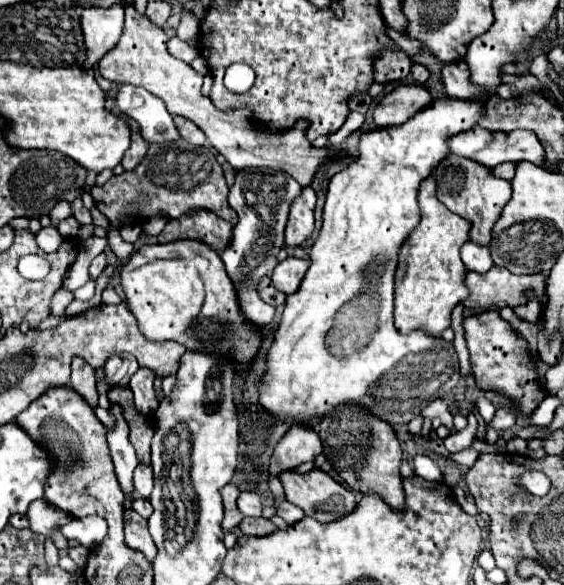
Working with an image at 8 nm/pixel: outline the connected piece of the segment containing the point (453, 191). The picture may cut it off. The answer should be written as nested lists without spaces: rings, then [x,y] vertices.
[[[449,154],[435,170],[435,182],[437,182],[437,200],[443,202],[453,214],[459,214],[461,218],[467,218],[471,222],[469,240],[487,246],[491,242],[491,230],[509,202],[511,196],[511,184],[507,180],[491,176],[489,168],[481,168],[481,164],[473,164],[473,160],[465,160],[461,156]]]

